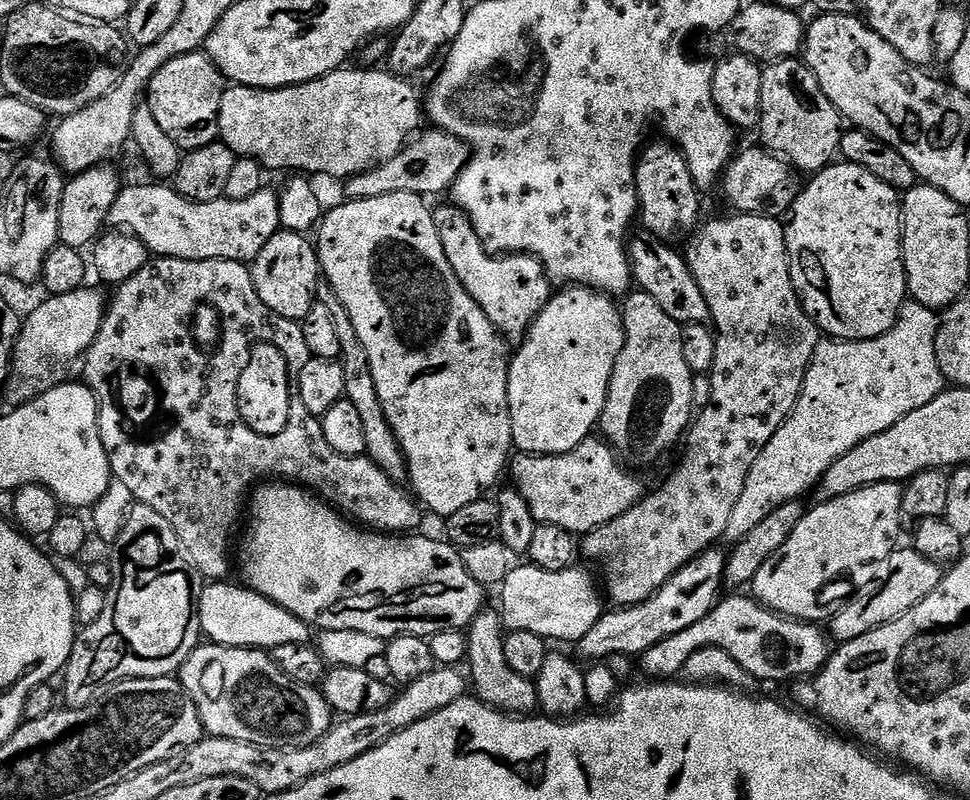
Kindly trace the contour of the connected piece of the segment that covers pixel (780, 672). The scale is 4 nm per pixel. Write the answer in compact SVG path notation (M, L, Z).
M728 594L716 603L714 610L702 618L702 622L694 622L690 630L682 630L674 634L658 646L650 646L638 664L645 672L645 677L656 682L668 682L683 673L686 662L698 650L717 648L726 650L742 670L746 670L758 682L764 680L792 680L799 682L805 678L815 677L822 671L834 651L834 641L827 631L819 627L819 623L810 620L791 620L788 616L779 616L771 612L759 600L751 595Z

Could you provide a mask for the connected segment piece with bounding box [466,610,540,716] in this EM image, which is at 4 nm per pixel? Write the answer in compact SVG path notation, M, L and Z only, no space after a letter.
M496 610L480 612L466 630L466 635L468 638L466 668L470 673L470 684L474 689L475 699L498 712L506 712L509 716L527 716L535 713L540 707L535 683L529 677L518 674L518 670L513 670L510 662L506 662L504 653L506 631L501 613Z

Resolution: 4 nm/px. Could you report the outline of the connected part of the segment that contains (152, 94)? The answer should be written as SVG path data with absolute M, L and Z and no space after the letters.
M203 51L174 58L154 74L148 84L146 107L152 111L158 126L184 152L193 152L220 140L218 114L226 81L216 64Z

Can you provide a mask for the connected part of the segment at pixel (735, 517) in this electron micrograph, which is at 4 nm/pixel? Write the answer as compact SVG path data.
M908 302L895 326L878 338L843 342L824 338L817 343L794 410L778 426L774 438L766 442L766 450L758 454L758 462L750 466L746 487L730 513L725 541L746 538L778 506L800 500L807 492L809 495L826 470L842 454L854 450L858 442L890 430L894 422L926 406L926 402L945 391L946 381L936 353L936 335L941 323L941 317L933 309Z

